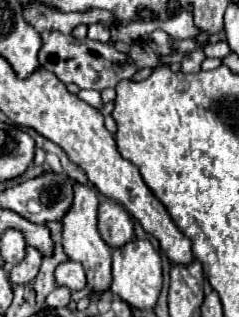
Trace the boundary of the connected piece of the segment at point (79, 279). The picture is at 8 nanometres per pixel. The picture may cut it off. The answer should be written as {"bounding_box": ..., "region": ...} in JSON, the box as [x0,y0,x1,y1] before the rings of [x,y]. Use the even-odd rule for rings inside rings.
{"bounding_box":[55,261,87,291],"region":[[[75,261],[61,263],[55,269],[55,279],[57,279],[57,285],[67,287],[69,291],[79,291],[79,289],[83,289],[87,285],[87,277],[85,277],[83,265],[75,263]]]}

